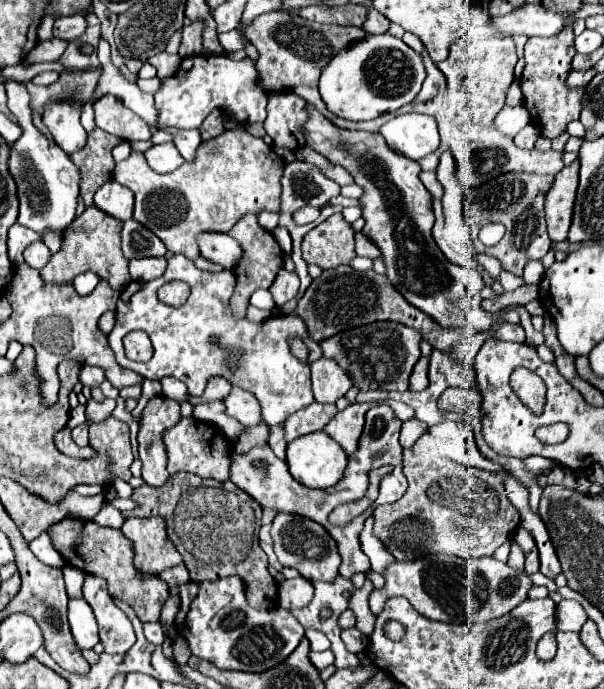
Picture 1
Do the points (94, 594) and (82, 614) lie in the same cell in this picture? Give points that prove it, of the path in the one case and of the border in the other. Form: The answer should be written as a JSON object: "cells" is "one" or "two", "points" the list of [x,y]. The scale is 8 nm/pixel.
{"cells":"two","points":[[83,598],[88,602],[88,605],[90,605],[92,611],[94,612],[99,627],[100,642]]}

